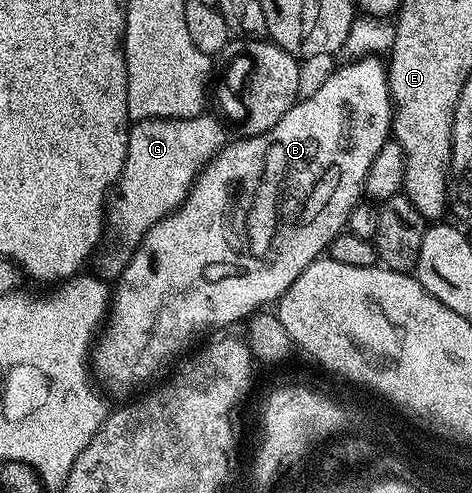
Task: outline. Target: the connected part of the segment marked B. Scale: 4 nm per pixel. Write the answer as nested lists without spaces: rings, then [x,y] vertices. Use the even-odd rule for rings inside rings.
[[[377,56],[358,57],[349,60],[346,66],[341,66],[330,78],[325,78],[317,86],[314,94],[306,93],[293,107],[265,134],[254,138],[246,137],[245,142],[238,146],[230,145],[227,151],[222,151],[200,174],[193,183],[185,202],[173,213],[168,214],[158,226],[153,226],[147,236],[138,244],[124,270],[115,282],[115,289],[111,294],[111,309],[107,315],[107,327],[100,337],[97,353],[99,352],[99,366],[103,373],[113,382],[121,386],[129,386],[132,382],[145,382],[152,374],[157,374],[196,334],[205,334],[208,330],[217,330],[220,326],[229,326],[232,322],[240,323],[248,319],[249,315],[260,311],[270,302],[276,303],[280,297],[299,278],[299,274],[307,269],[311,263],[320,259],[329,249],[336,234],[342,233],[348,227],[349,213],[357,205],[363,194],[365,177],[369,174],[375,156],[379,156],[379,148],[390,141],[393,125],[393,112],[389,96],[389,75],[384,61]],[[253,182],[261,182],[253,190]],[[229,210],[233,214],[245,214],[245,234],[229,234]]]

